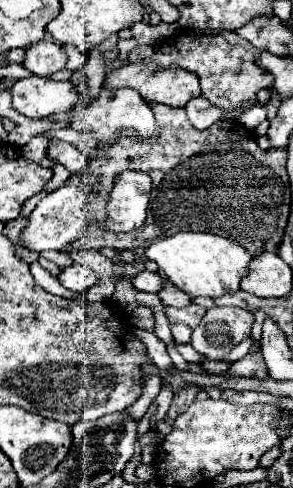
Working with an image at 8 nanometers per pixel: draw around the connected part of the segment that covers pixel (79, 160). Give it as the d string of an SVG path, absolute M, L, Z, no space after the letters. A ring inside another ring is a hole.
M52 138L48 150L50 150L48 154L50 154L56 162L60 162L62 166L66 166L72 174L84 174L84 172L86 172L86 168L88 168L86 154L82 154L76 146Z

